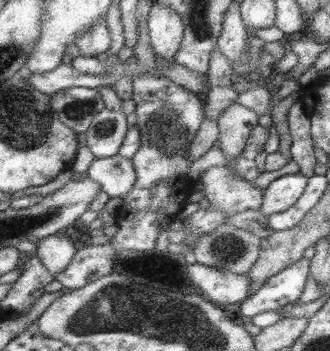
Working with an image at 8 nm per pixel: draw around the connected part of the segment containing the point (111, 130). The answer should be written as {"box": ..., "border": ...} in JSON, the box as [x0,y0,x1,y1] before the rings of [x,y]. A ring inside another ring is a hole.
{"box":[84,87,127,158],"border":[[[101,87],[97,88],[97,93],[104,106],[92,117],[84,131],[84,145],[95,158],[111,157],[117,153],[127,131],[126,115],[121,110],[122,100],[116,97],[113,89]]]}

